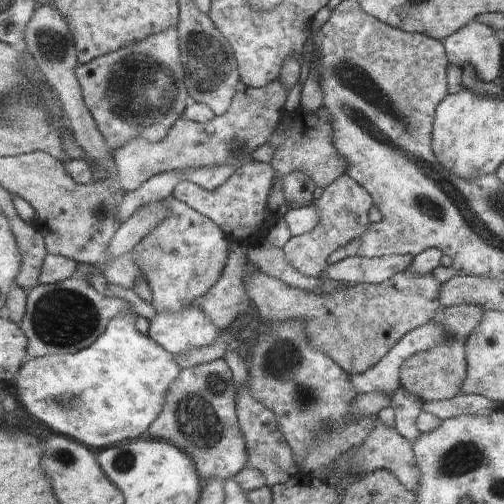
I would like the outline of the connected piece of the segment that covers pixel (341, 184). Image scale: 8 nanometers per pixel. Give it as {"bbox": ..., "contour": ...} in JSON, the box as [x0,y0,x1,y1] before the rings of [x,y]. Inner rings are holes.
{"bbox":[283,173,374,278],"contour":[[[347,173],[340,175],[328,188],[325,188],[320,198],[313,199],[313,206],[320,212],[320,222],[314,230],[291,238],[283,247],[288,264],[298,270],[302,276],[321,278],[328,268],[329,256],[338,248],[348,246],[364,232],[368,232],[370,220],[369,211],[374,204],[372,196],[363,186],[356,184]]]}

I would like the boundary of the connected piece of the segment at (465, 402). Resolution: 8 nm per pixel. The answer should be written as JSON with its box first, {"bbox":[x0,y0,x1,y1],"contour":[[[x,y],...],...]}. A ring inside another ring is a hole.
{"bbox":[422,394,500,419],"contour":[[[459,394],[448,400],[438,402],[424,401],[422,411],[436,414],[441,419],[452,418],[460,415],[489,415],[500,405],[484,396]]]}

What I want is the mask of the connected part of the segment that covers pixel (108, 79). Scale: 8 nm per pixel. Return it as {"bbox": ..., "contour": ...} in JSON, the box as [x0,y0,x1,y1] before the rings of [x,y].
{"bbox":[76,26,188,150],"contour":[[[172,26],[166,32],[99,56],[88,64],[78,64],[76,73],[84,102],[111,150],[132,138],[160,142],[184,112],[188,92],[180,49],[177,26]]]}

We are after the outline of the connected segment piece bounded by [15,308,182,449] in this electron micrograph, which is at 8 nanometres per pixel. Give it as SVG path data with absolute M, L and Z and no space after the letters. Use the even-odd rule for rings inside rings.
M124 308L106 327L104 335L96 343L81 351L70 354L48 355L28 358L15 380L19 402L42 424L46 424L65 437L80 440L90 448L114 446L122 440L138 438L148 426L160 416L166 400L168 386L180 373L174 355L166 352L162 345L156 344L149 336L136 330L137 316Z

